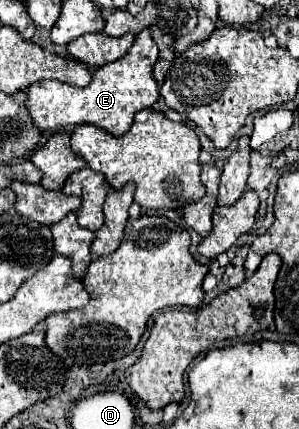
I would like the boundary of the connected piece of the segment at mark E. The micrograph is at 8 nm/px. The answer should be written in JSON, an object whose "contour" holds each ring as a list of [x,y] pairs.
{"contour":[[[144,29],[136,35],[134,45],[128,49],[124,57],[120,57],[114,63],[102,65],[98,71],[94,71],[90,85],[86,87],[72,87],[62,81],[38,81],[28,87],[28,109],[42,131],[58,131],[58,129],[70,129],[74,125],[96,125],[100,129],[106,129],[112,135],[124,135],[132,119],[138,111],[150,107],[158,101],[158,85],[154,81],[152,69],[158,61],[158,47],[152,41],[150,29]]]}

